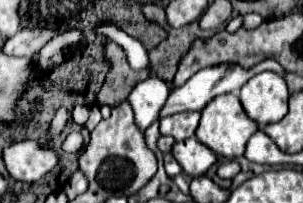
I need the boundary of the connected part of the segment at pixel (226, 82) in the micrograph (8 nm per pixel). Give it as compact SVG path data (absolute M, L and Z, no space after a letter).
M264 60L262 64L254 66L252 70L244 70L244 68L234 66L234 64L230 64L230 66L204 68L204 70L196 72L184 86L180 86L180 88L176 88L176 90L170 92L170 96L168 96L168 100L166 100L160 116L172 116L172 114L178 114L178 112L188 112L188 110L202 110L212 98L216 98L216 96L220 96L220 94L226 94L226 92L238 92L238 90L242 88L242 84L244 84L250 76L254 76L254 74L258 74L258 72L262 72L262 70L272 70L272 72L276 72L276 74L280 74L280 76L286 76L284 68L282 68L276 60Z

